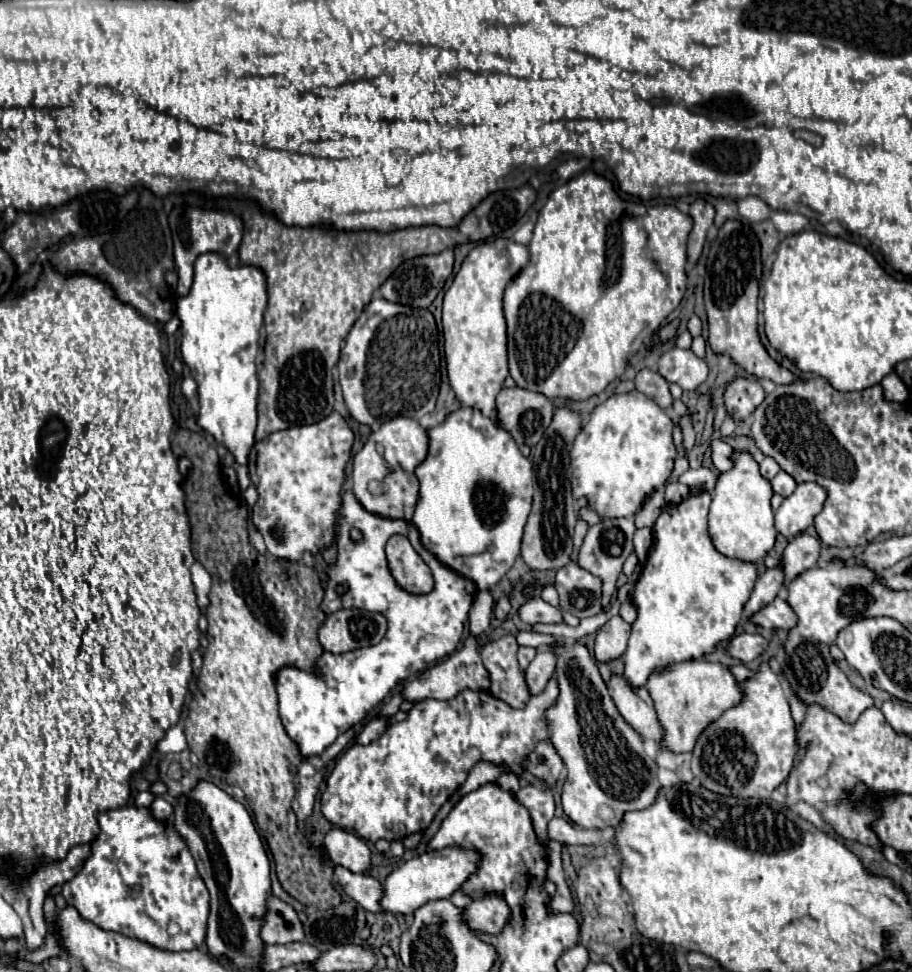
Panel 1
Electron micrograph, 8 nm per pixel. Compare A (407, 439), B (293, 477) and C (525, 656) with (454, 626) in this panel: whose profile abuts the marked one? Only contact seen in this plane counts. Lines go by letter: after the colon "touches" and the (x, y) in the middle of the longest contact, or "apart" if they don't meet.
A: touches (374, 512)
B: touches (338, 513)
C: apart

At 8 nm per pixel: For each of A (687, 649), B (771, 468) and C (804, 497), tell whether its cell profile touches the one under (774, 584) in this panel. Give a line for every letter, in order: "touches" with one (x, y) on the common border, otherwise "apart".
A: touches (749, 597)
B: apart
C: apart

